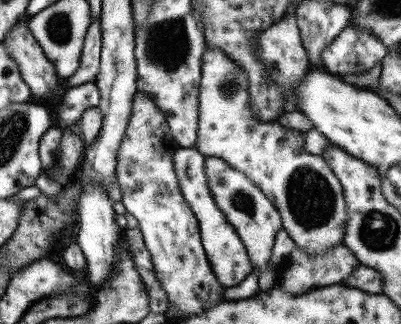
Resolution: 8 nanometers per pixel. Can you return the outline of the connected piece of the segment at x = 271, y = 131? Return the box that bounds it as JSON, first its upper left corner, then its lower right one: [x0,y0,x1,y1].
[196,43,346,253]

